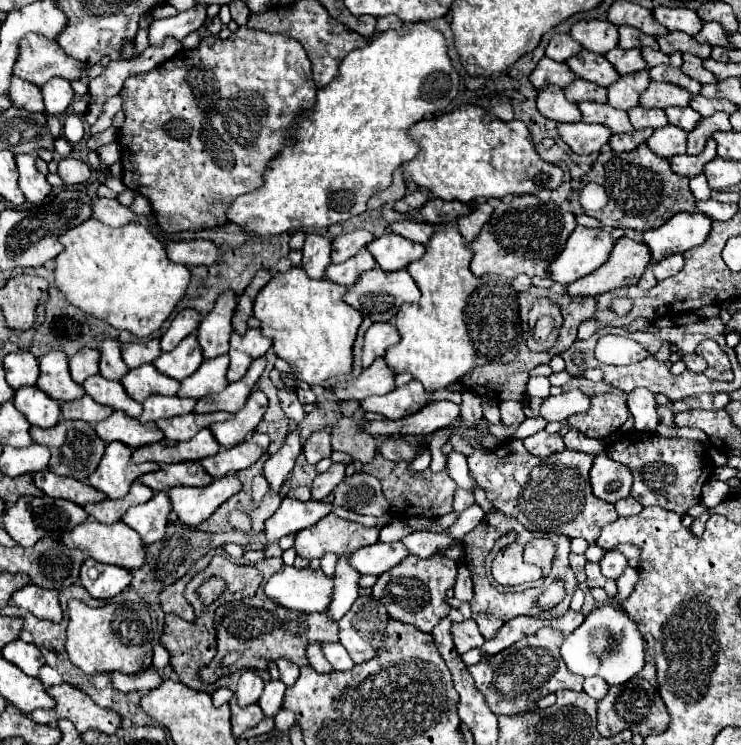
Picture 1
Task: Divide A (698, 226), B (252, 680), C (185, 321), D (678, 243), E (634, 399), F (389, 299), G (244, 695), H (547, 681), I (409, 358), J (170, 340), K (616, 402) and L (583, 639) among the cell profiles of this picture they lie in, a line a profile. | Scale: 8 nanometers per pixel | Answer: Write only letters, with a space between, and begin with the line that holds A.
A D
B G
C J
E
F
H
I
K
L

